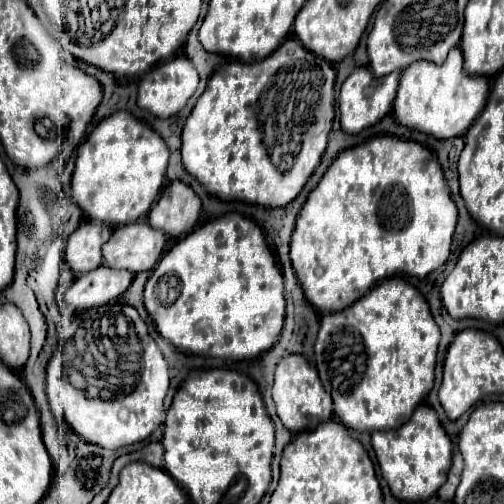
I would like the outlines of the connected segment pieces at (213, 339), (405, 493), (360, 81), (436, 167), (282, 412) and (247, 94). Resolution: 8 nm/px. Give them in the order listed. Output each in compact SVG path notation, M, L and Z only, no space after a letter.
M230 212L206 222L178 240L152 270L144 288L144 306L162 338L184 352L248 360L270 350L284 324L284 278L266 244L262 228L242 214Z
M420 404L412 418L396 432L374 432L372 446L392 494L400 500L422 502L438 492L452 466L452 440L442 428L434 408Z
M368 66L354 68L354 72L342 84L342 90L340 90L340 96L338 96L342 130L348 132L348 134L358 134L362 128L376 124L384 114L388 114L390 108L392 108L396 90L398 90L398 80L400 80L400 72L392 72L384 78L374 78Z
M378 134L364 144L342 150L320 184L310 192L296 220L290 260L308 302L318 312L340 310L356 302L380 280L402 274L424 278L440 268L450 256L456 216L456 204L450 198L444 172L434 152L418 142Z
M286 354L276 364L272 398L274 398L276 412L282 420L282 424L290 432L302 432L306 428L314 428L318 422L328 420L332 416L332 398L320 384L316 368L302 354Z
M296 38L286 40L268 60L244 64L230 60L220 66L182 130L182 164L204 188L222 200L246 200L260 206L286 206L292 202L326 150L335 116L334 64L304 48Z

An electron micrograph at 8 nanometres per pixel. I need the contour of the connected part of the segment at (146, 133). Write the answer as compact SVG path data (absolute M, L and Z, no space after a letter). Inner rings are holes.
M114 112L78 146L72 174L72 198L90 220L112 224L112 228L136 222L146 218L152 202L158 198L166 178L166 166L168 146L162 136L130 112Z

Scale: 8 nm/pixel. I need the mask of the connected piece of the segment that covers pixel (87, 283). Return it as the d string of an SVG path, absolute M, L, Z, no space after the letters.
M102 264L100 268L84 272L84 276L78 276L74 280L74 284L66 290L66 302L76 310L116 302L130 286L132 278L132 272L114 270Z

